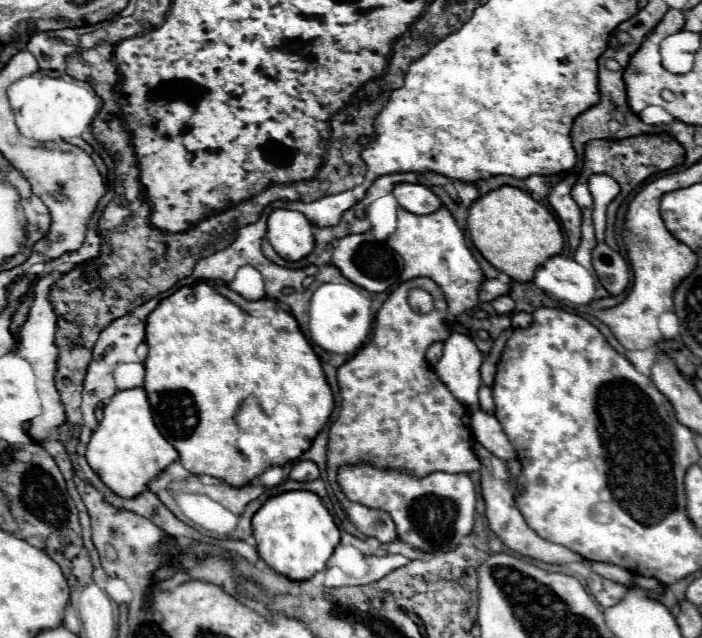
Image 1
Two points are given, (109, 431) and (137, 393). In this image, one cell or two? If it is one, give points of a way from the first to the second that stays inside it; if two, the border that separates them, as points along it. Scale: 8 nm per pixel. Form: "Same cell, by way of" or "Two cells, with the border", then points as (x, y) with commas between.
Same cell, by way of (110, 417)

